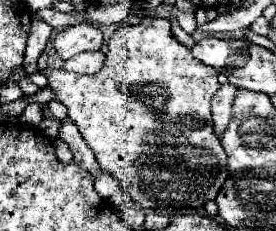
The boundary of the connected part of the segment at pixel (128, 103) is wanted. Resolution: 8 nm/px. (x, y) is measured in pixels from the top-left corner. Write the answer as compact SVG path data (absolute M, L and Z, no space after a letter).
M155 17L155 19L143 19L137 25L123 25L121 29L117 29L113 33L113 37L109 39L109 51L105 57L105 63L101 67L99 73L95 75L79 75L79 73L69 73L65 69L45 69L43 71L49 79L49 87L55 93L55 101L61 101L67 109L69 109L69 121L77 125L81 137L85 139L85 143L89 145L89 149L95 153L97 163L101 165L103 173L109 173L111 177L115 177L119 181L119 185L123 187L123 191L129 193L131 201L135 205L139 205L141 209L153 209L153 211L161 211L161 213L173 213L173 211L189 211L189 209L201 209L207 201L213 201L219 191L223 189L227 177L229 177L229 157L221 145L219 135L215 133L213 127L213 119L211 119L211 97L215 95L215 91L221 87L221 83L217 81L217 71L201 61L197 61L193 57L193 53L181 45L173 33L171 33L171 25L167 19Z

